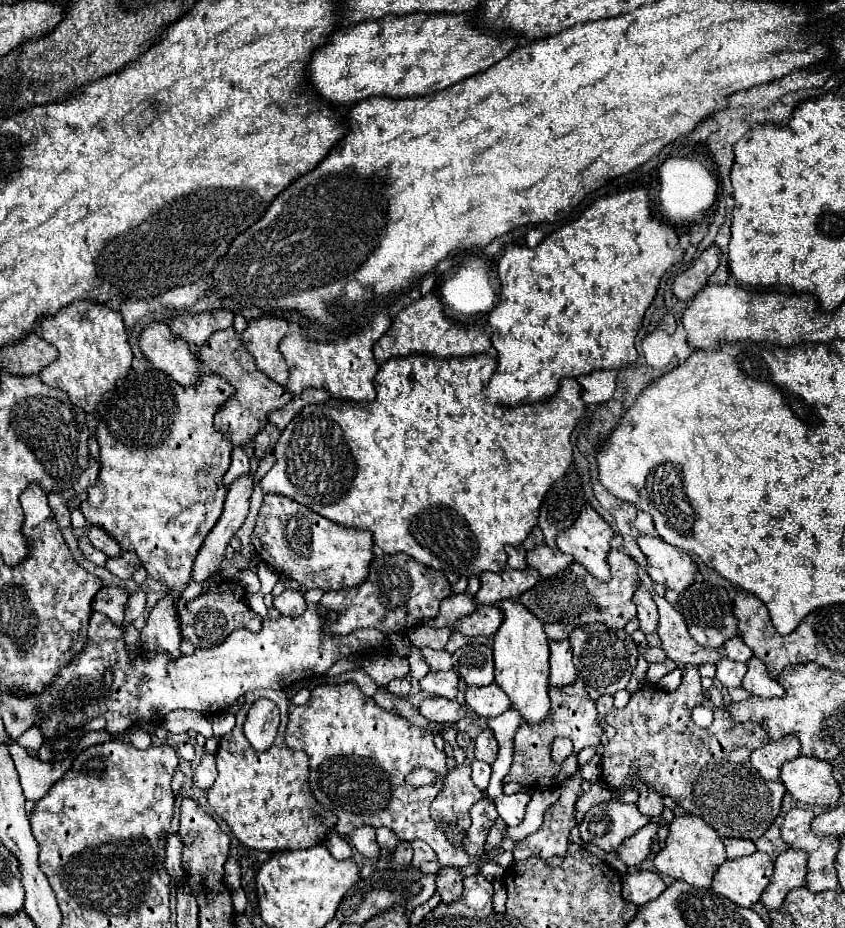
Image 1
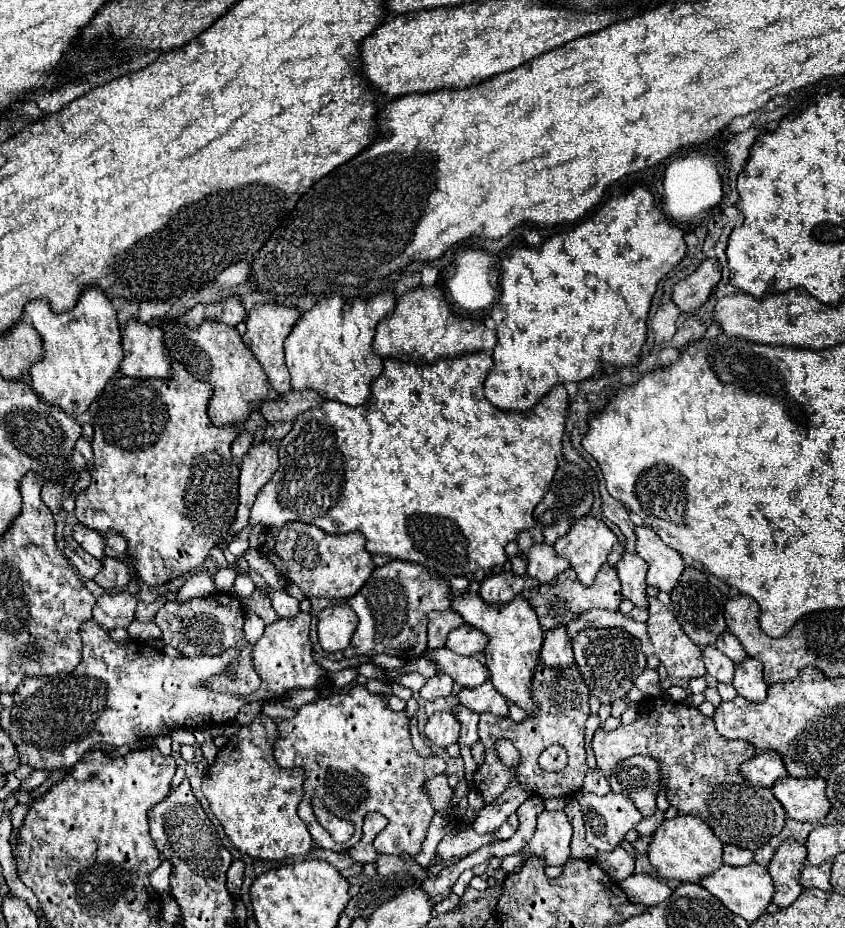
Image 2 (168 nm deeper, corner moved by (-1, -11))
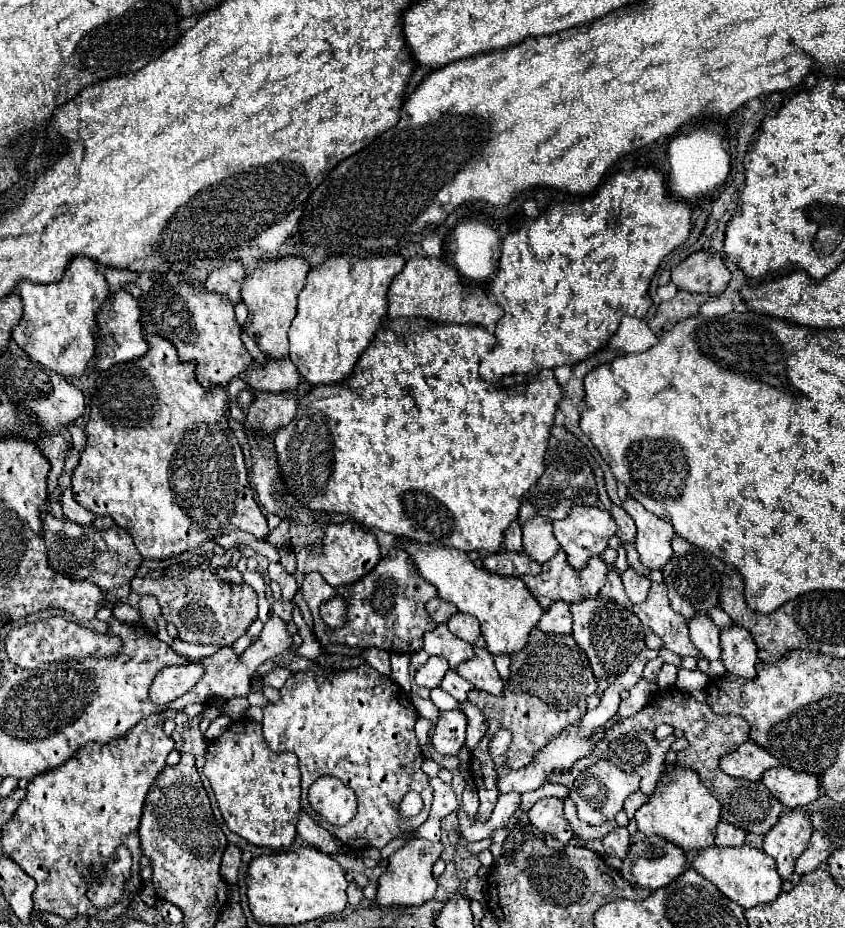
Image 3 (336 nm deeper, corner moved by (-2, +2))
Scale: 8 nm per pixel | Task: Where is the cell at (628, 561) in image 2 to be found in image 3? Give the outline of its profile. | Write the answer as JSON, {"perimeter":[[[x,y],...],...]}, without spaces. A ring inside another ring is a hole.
{"perimeter":[[[612,505],[610,515],[612,515],[612,519],[614,519],[616,525],[618,525],[616,535],[618,535],[624,543],[632,543],[632,539],[636,537],[636,529],[634,529],[634,521],[632,521],[632,517],[630,517],[620,505]]]}

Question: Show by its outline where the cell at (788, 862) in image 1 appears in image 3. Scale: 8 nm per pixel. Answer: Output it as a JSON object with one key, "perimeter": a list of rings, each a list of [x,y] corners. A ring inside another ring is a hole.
{"perimeter":[[[802,809],[784,811],[764,837],[764,851],[774,857],[782,879],[794,877],[794,863],[810,839],[810,817]]]}

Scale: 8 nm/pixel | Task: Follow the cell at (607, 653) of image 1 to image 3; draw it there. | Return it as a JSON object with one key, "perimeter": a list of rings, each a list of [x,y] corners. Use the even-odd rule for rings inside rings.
{"perimeter":[[[604,597],[582,599],[570,605],[570,613],[574,619],[574,639],[588,655],[590,667],[598,679],[612,679],[636,659],[636,655],[646,647],[644,645],[644,631],[640,619],[624,605],[614,601],[606,601]]]}

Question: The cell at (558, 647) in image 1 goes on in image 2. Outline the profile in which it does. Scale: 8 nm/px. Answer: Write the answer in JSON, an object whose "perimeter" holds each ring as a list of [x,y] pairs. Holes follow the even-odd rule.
{"perimeter":[[[557,628],[545,634],[541,660],[549,668],[571,668],[575,664],[571,638],[567,636],[565,628]]]}

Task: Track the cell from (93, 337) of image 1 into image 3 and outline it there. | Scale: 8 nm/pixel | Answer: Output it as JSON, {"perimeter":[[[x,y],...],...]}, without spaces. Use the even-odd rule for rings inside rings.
{"perimeter":[[[72,257],[64,277],[56,283],[34,285],[26,279],[18,283],[24,303],[20,323],[12,329],[12,339],[38,363],[64,375],[80,377],[94,357],[96,347],[96,311],[108,299],[108,283],[104,273],[88,257]]]}

